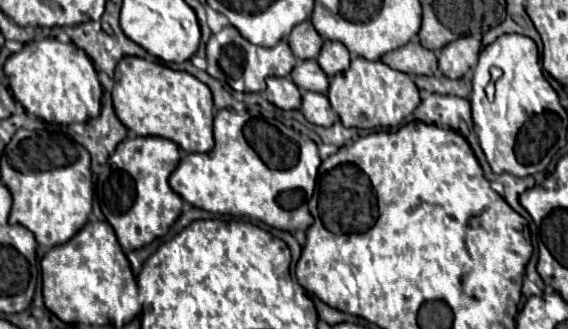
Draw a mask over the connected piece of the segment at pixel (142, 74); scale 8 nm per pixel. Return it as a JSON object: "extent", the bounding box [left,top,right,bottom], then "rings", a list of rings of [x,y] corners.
{"extent":[112,56,214,152],"rings":[[[126,56],[116,66],[112,102],[120,122],[138,136],[168,138],[186,152],[210,152],[214,148],[212,92],[188,72],[170,70],[158,62]]]}

